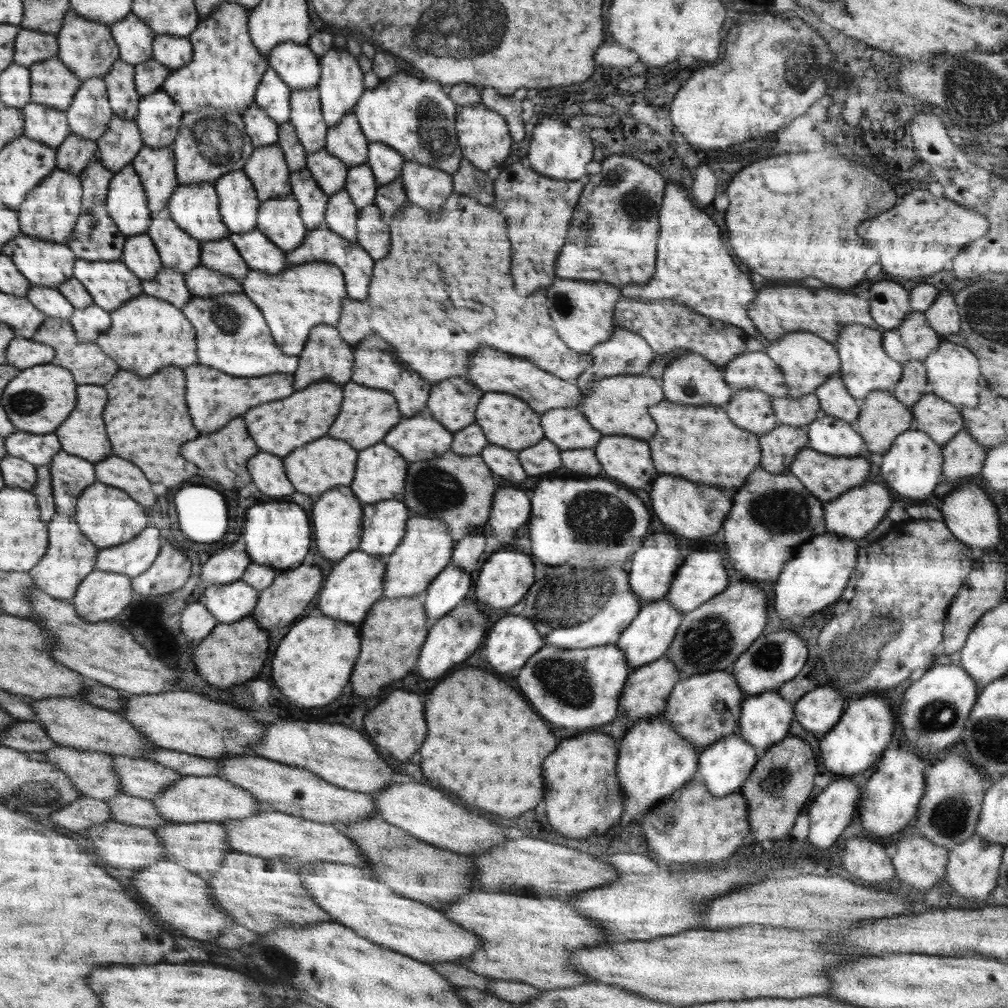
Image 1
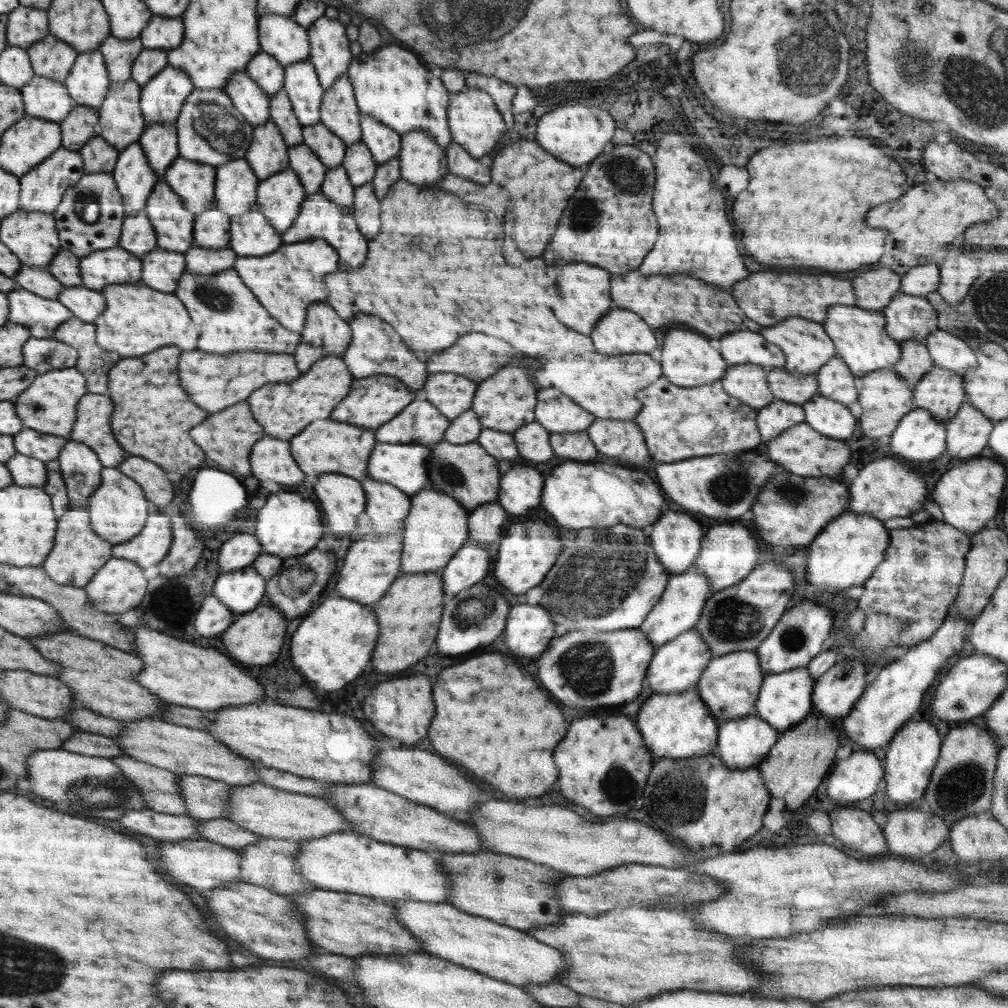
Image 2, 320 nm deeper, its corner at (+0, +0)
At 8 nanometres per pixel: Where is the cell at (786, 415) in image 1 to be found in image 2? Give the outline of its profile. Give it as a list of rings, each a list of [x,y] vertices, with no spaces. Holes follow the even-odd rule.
[[[774,367],[767,370],[767,381],[775,398],[789,403],[803,405],[818,394],[815,373],[799,377],[791,375],[783,367]]]

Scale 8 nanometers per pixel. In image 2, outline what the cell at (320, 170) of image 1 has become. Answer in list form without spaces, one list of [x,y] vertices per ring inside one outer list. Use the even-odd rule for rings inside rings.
[[[321,122],[303,126],[303,143],[308,145],[326,164],[328,170],[339,166],[345,157],[344,141]]]

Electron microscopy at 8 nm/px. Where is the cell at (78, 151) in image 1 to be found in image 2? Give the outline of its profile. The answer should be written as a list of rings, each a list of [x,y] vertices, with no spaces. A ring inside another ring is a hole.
[[[88,106],[74,107],[63,121],[60,121],[62,147],[79,151],[88,140],[97,136],[99,111]]]

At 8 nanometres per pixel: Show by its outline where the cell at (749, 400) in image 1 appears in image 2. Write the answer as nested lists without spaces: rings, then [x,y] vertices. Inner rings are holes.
[[[746,363],[728,367],[721,383],[730,396],[753,409],[764,408],[775,399],[768,386],[767,370],[757,364]]]

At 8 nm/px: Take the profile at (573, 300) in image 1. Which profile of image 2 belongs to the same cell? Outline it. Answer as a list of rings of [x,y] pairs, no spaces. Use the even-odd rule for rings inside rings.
[[[566,264],[566,266],[546,266],[546,306],[556,306],[552,312],[568,328],[589,335],[595,324],[612,308],[610,294],[611,272],[590,264]],[[554,288],[554,292],[550,292]],[[556,296],[560,296],[556,300]]]

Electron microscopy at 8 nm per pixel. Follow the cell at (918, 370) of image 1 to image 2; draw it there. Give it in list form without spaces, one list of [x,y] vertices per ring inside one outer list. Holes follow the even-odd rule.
[[[906,340],[900,341],[899,345],[901,355],[892,369],[914,388],[917,382],[933,367],[934,361],[923,341]]]

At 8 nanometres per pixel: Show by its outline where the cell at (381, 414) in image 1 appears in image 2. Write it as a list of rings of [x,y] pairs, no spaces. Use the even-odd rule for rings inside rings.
[[[370,376],[370,378],[358,380],[358,384],[354,384],[354,392],[350,392],[350,396],[346,396],[346,400],[342,400],[342,404],[338,404],[338,412],[334,412],[334,416],[330,416],[330,418],[338,420],[338,422],[358,424],[360,428],[374,428],[376,430],[378,426],[392,420],[412,400],[414,400],[414,394],[398,378]]]

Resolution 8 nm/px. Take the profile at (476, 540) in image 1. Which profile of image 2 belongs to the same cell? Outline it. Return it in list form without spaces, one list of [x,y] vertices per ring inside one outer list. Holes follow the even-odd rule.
[[[498,502],[486,503],[470,513],[468,539],[488,545],[501,537],[500,530],[508,514],[500,506]]]

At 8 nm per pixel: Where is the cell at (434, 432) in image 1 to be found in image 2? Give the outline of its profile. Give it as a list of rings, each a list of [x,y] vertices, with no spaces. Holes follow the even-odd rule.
[[[414,400],[402,416],[394,416],[390,424],[382,424],[382,428],[374,430],[377,442],[390,444],[436,444],[444,440],[449,428],[450,419],[438,412],[436,405],[426,400]]]

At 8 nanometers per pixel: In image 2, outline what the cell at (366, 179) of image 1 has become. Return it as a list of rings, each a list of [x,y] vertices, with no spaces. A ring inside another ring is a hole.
[[[358,141],[345,148],[341,166],[346,170],[350,184],[356,188],[374,178],[378,164],[369,148],[362,141]]]

